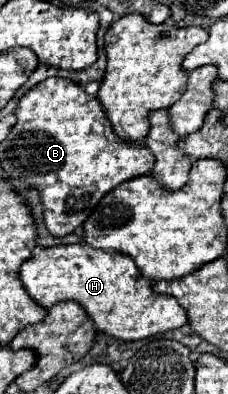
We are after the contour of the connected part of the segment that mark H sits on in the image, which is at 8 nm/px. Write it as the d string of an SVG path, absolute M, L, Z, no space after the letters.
M86 243L40 249L22 263L20 281L42 307L50 309L60 301L76 301L86 309L98 331L124 341L138 341L188 323L186 309L174 297L154 293L152 281L144 279L132 257L120 251L94 249Z

